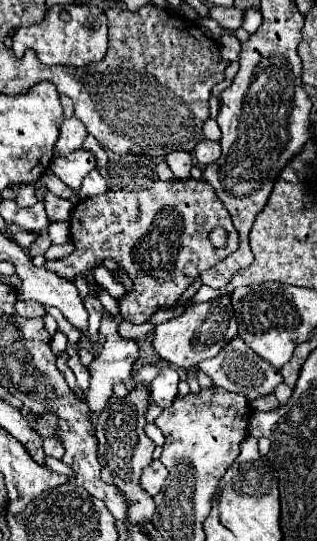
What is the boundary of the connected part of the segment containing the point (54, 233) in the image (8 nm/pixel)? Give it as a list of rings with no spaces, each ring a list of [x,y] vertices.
[[[62,221],[62,223],[50,223],[50,227],[48,227],[48,237],[50,237],[52,245],[68,243],[68,241],[70,241],[68,223],[66,223],[66,221]]]

